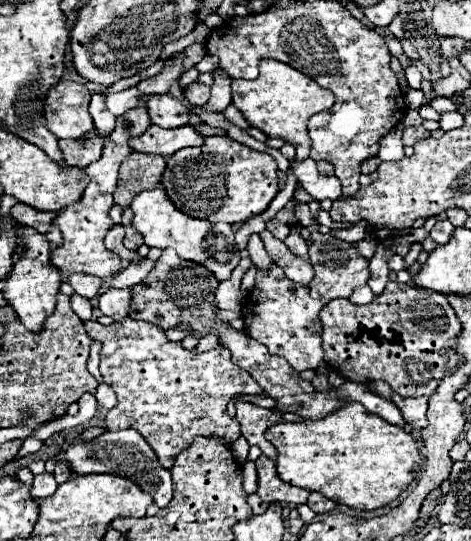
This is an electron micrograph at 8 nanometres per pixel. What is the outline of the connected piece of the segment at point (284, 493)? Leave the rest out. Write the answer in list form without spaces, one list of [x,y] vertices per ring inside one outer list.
[[[260,455],[256,459],[256,471],[258,471],[258,497],[266,503],[306,503],[310,491],[292,487],[278,479],[274,461],[270,461],[266,455]]]

